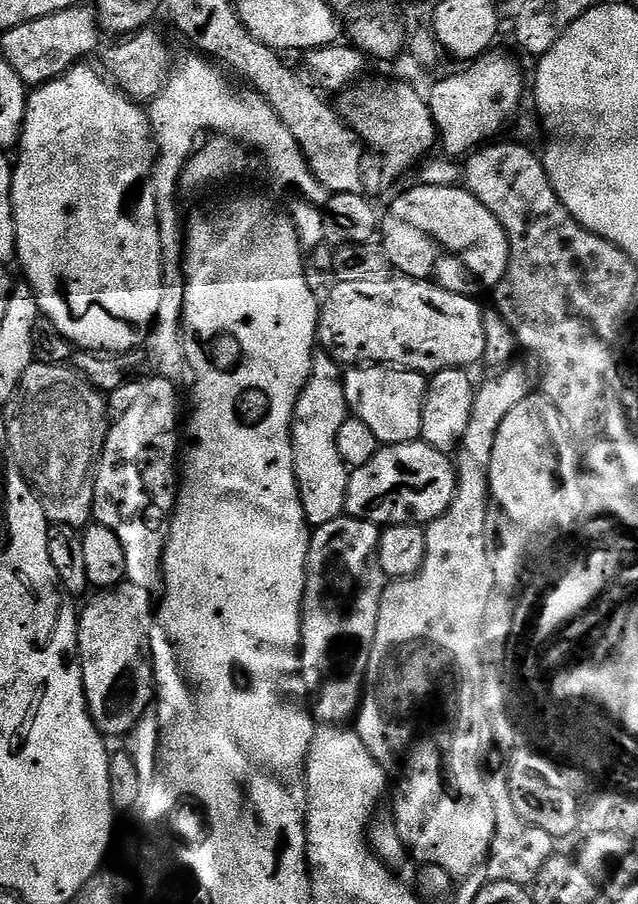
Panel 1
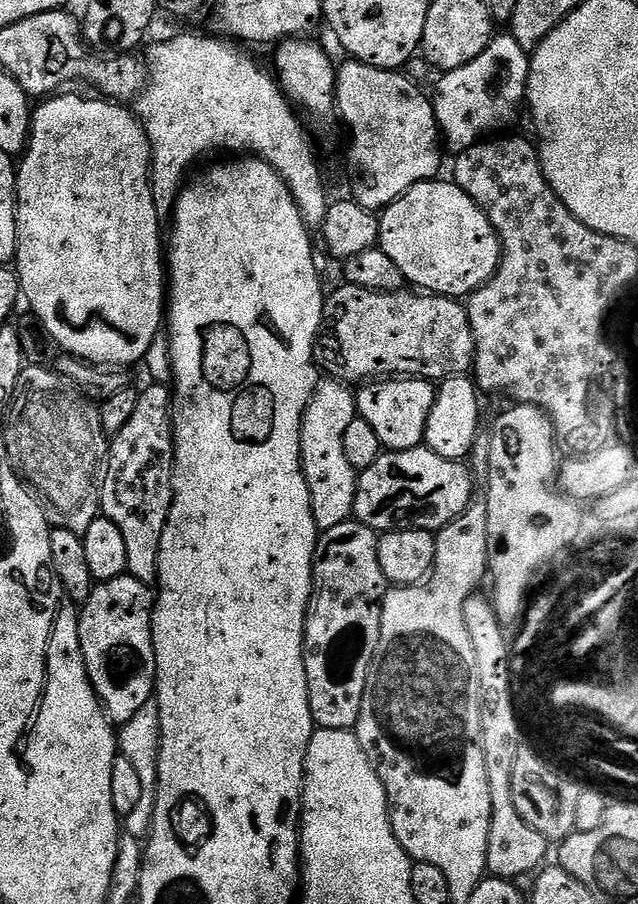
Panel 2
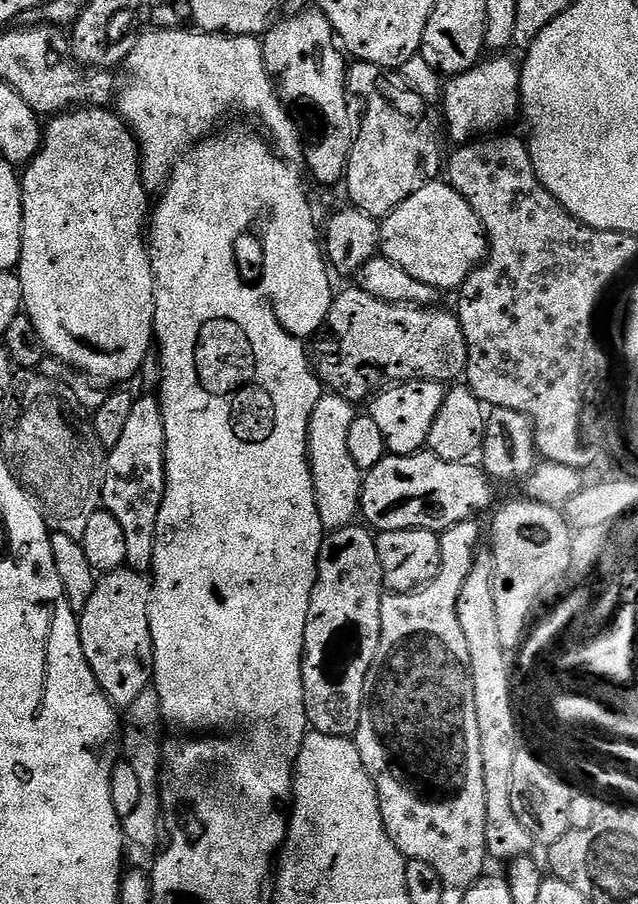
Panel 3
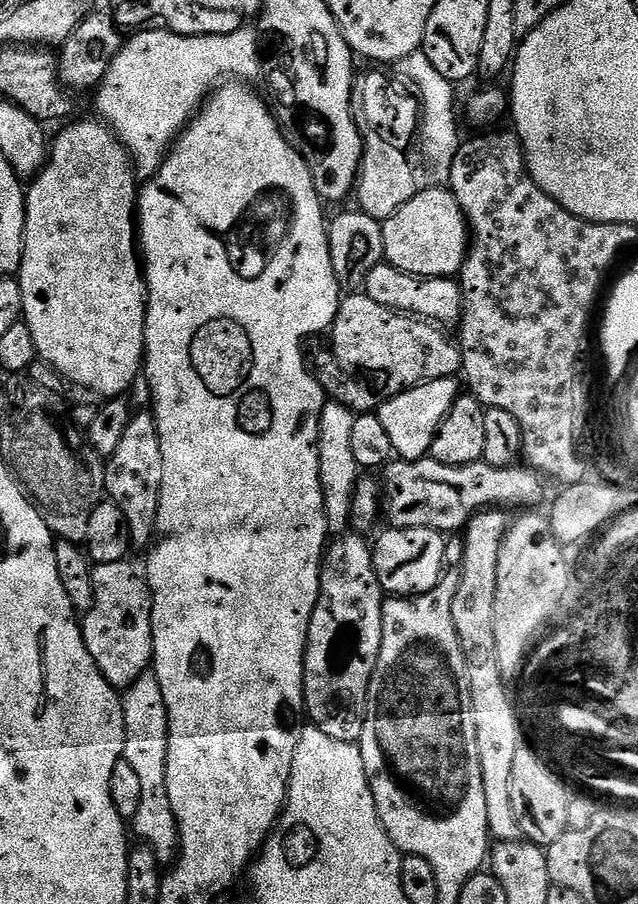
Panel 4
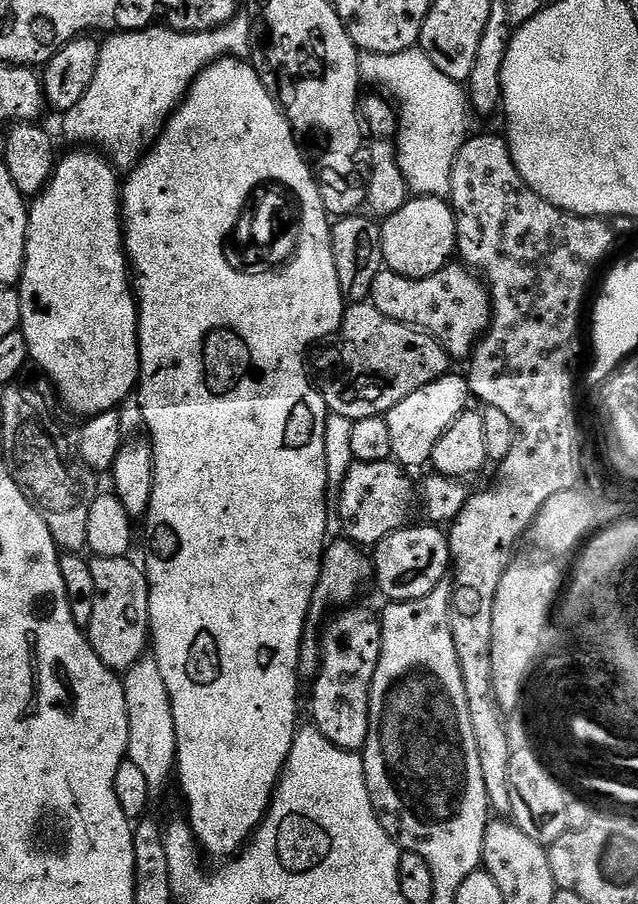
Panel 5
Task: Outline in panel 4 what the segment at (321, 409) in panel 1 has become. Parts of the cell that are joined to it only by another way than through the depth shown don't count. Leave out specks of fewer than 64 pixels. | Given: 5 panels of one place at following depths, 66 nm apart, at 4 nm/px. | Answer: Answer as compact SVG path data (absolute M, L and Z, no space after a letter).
M336 401L325 403L319 418L319 478L322 482L323 506L326 507L329 535L340 537L347 533L351 523L350 506L353 486L360 478L360 469L351 451L351 428L357 415Z

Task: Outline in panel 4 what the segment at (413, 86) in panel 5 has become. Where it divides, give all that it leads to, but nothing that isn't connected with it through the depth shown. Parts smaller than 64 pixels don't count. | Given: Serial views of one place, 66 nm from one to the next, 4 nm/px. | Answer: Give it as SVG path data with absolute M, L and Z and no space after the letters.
M424 51L410 54L400 61L398 71L416 87L415 95L418 97L419 107L422 115L419 117L418 143L424 151L424 160L440 175L440 178L447 178L450 174L450 166L454 162L454 154L460 149L462 135L460 128L456 125L456 92L453 81L442 78L430 58L426 58Z

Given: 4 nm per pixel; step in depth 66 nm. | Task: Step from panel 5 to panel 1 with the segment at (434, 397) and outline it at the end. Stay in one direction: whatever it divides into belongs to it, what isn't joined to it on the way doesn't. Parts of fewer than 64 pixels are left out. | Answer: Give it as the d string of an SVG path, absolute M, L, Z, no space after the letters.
M356 366L342 376L349 413L374 430L381 445L405 444L420 439L424 395L429 377L423 372L409 372L395 366Z

